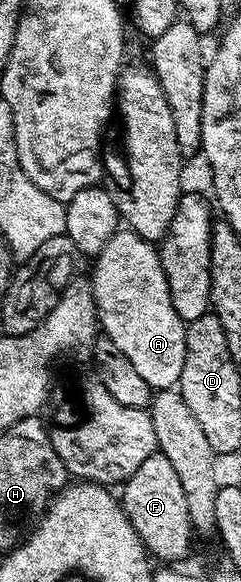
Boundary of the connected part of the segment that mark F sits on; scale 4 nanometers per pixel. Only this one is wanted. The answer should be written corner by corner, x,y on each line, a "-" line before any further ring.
158,451
149,455
149,459
145,459
145,463
141,463
141,467
137,467
137,471
133,471
133,475
129,475
129,479
122,482
122,489
121,504
123,510
129,523
133,523
133,531
137,531
137,535
143,546
147,548
148,554
159,563
179,563
179,560
191,549
193,530
189,519
189,507
185,507
185,491
181,487
181,482
177,480
177,471
173,471
169,459
165,459
165,455

